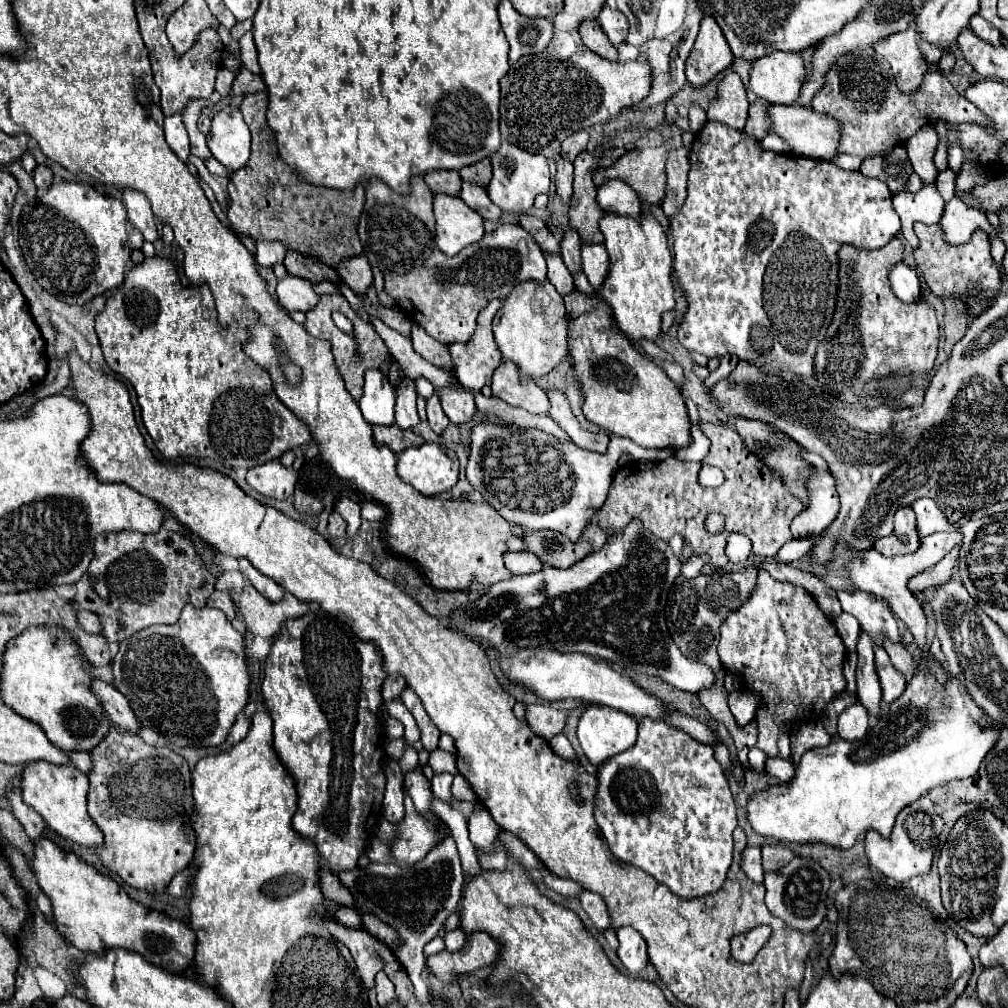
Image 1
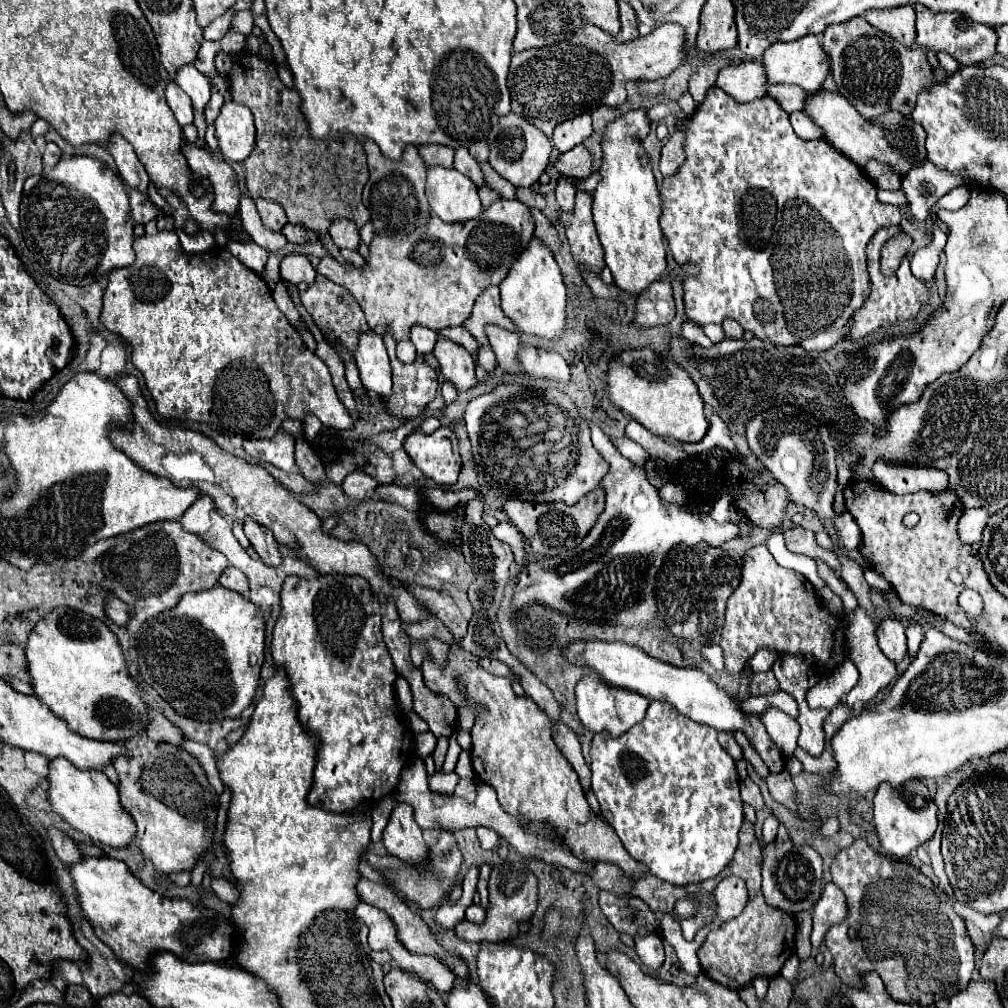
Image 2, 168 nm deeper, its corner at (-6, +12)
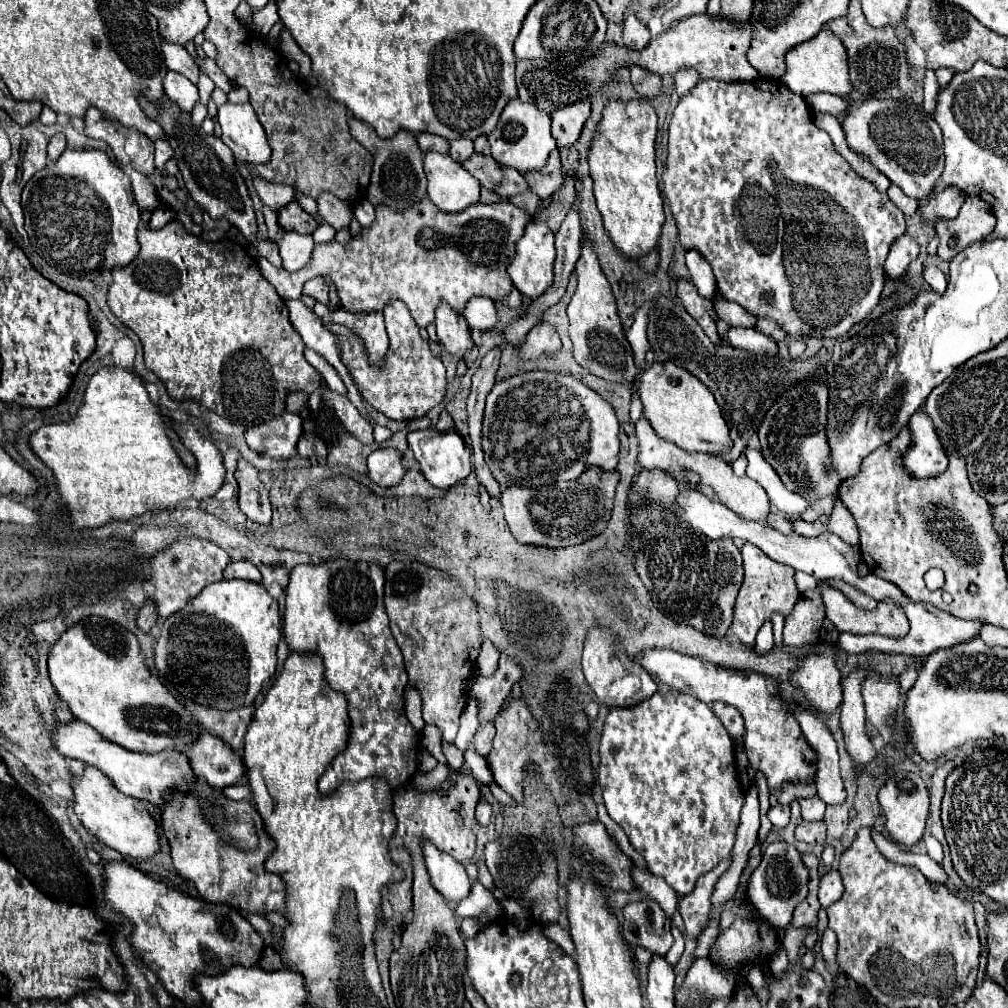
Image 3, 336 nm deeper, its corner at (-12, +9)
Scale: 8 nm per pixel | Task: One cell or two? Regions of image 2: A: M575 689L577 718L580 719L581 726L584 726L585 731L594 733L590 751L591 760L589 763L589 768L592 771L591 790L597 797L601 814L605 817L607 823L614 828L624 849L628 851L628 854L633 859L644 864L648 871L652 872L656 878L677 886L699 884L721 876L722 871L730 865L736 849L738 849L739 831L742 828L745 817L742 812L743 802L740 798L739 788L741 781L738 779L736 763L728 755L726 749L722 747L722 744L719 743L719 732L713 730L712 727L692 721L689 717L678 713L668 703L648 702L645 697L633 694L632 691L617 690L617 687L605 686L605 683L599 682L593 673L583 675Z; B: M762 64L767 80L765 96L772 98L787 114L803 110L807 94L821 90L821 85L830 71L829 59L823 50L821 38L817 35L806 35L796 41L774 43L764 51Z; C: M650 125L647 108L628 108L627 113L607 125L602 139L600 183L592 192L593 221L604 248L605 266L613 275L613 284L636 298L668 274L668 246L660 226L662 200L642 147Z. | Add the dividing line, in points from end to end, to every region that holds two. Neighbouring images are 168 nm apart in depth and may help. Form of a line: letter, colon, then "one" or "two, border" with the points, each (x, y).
A: two, border (649, 702), (643, 720), (618, 737), (607, 737), (600, 733), (594, 735)
B: two, border (767, 84), (795, 84), (807, 93)
C: one

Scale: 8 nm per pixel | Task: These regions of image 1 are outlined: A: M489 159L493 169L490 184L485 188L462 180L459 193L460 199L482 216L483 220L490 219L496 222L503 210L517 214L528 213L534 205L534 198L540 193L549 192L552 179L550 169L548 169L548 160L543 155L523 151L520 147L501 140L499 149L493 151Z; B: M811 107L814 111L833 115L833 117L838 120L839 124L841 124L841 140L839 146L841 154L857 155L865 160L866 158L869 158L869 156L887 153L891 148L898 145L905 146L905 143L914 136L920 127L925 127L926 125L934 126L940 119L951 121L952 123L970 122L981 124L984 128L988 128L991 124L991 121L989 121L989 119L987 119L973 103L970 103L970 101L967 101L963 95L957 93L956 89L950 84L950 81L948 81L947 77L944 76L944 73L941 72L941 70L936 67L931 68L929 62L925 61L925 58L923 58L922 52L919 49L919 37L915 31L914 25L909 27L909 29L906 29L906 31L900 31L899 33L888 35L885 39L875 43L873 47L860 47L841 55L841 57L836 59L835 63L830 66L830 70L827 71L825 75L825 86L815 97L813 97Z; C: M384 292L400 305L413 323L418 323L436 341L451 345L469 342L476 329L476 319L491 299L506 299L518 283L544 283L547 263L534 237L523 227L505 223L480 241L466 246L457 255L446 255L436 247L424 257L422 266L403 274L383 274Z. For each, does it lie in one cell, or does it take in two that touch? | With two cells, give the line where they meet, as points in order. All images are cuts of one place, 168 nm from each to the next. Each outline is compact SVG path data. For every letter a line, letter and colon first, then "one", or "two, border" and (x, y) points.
A: two, border (485, 188), (486, 194), (491, 200), (503, 209)
B: two, border (873, 47), (890, 66), (894, 81), (902, 91), (915, 90), (930, 67)
C: one

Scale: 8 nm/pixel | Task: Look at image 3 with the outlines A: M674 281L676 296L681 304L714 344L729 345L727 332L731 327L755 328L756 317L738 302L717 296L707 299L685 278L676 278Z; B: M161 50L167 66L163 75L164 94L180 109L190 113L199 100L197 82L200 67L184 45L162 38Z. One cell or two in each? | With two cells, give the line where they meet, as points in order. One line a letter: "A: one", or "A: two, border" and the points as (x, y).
A: two, border (713, 299), (713, 310), (731, 326)
B: two, border (167, 69), (183, 74), (196, 84)

